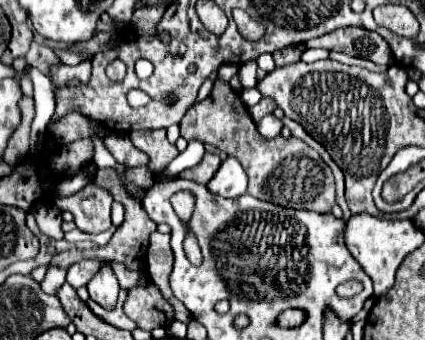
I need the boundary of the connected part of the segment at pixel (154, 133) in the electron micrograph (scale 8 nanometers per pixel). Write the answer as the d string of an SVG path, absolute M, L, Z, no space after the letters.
M141 130L141 132L129 132L131 142L143 150L149 156L147 168L153 178L163 176L163 170L167 164L179 154L173 144L167 142L165 130Z

